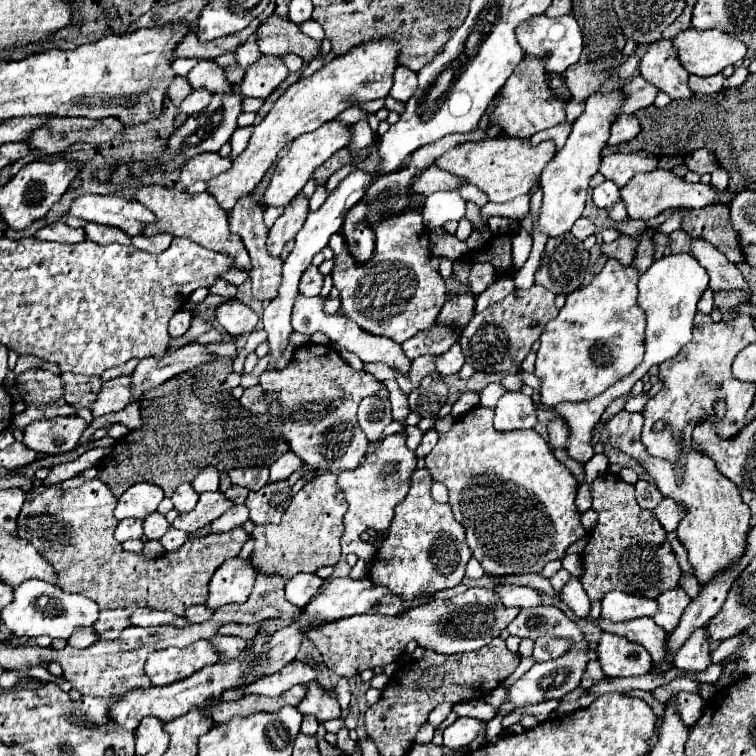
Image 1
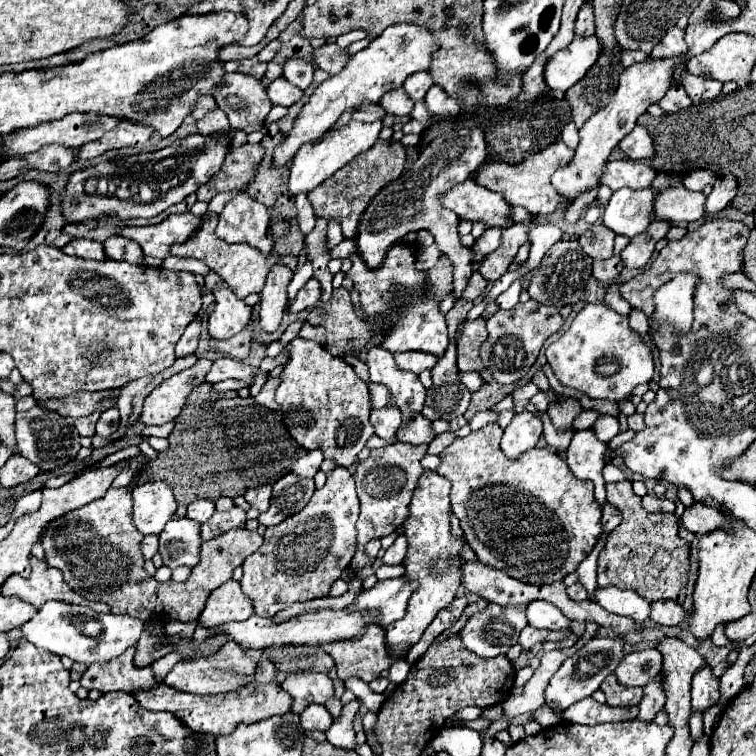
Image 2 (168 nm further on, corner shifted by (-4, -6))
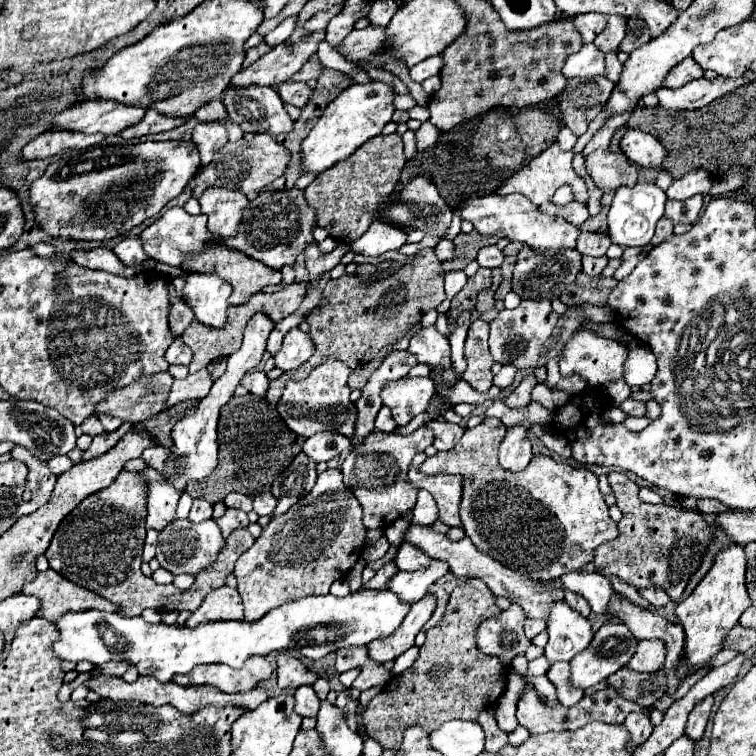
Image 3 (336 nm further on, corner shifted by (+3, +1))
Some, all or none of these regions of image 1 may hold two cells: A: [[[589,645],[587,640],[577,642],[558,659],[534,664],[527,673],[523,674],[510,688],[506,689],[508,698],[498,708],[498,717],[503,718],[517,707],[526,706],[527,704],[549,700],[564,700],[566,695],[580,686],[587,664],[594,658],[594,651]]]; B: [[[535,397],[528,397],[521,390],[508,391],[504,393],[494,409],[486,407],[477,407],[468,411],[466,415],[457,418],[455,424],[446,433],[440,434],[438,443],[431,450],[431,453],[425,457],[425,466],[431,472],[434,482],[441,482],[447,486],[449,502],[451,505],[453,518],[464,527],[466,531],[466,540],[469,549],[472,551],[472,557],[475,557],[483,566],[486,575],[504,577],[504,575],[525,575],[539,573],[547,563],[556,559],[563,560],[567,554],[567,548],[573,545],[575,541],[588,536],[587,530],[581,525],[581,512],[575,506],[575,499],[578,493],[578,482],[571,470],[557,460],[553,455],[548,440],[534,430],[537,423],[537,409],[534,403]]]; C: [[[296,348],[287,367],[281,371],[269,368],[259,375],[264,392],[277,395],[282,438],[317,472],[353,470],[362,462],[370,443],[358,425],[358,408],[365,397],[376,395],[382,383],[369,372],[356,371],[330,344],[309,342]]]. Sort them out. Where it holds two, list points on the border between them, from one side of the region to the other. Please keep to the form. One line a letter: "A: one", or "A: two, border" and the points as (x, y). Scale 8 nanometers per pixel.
A: one
B: two, border (494, 410), (493, 425), (498, 431), (533, 429)
C: one

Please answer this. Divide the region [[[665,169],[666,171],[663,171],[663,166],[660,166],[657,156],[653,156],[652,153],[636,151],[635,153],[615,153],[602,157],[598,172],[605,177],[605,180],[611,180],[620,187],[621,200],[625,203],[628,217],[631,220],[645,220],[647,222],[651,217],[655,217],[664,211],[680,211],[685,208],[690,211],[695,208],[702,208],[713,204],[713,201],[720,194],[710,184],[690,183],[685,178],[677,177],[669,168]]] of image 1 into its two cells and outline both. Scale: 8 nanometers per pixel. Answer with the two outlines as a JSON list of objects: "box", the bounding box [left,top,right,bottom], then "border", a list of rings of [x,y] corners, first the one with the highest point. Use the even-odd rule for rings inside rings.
[{"box":[598,151,660,188],"border":[[[636,151],[635,153],[615,153],[602,157],[598,172],[620,188],[625,187],[638,173],[658,169],[660,163],[652,153]]]},{"box":[620,166,720,222],"border":[[[660,166],[653,171],[638,173],[628,185],[620,188],[621,200],[625,203],[631,220],[647,222],[664,211],[680,211],[685,208],[690,211],[702,208],[713,204],[720,194],[710,184],[690,183],[685,178],[677,177],[669,168],[665,169],[666,171],[663,171],[663,166]]]}]

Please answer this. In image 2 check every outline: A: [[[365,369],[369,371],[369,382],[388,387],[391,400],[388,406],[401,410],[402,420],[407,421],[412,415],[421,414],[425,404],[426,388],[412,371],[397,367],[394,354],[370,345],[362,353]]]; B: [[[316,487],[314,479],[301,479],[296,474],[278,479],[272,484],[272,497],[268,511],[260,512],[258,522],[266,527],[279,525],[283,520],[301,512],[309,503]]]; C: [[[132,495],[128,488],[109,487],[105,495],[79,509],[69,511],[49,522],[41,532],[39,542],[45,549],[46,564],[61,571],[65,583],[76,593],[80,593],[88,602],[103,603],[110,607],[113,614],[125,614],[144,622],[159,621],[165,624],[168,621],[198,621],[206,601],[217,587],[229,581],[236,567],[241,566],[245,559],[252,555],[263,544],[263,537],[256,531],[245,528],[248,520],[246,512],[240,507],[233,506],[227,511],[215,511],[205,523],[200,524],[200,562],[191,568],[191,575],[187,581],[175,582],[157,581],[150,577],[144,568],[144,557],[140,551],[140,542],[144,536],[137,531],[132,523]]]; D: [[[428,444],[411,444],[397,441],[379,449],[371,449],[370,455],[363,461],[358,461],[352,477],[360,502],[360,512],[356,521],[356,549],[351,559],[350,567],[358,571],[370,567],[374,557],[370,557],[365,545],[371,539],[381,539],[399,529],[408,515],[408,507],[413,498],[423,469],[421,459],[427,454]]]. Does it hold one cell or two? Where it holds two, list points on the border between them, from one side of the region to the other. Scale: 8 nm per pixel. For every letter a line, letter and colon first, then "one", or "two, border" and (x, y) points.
A: one
B: one
C: two, border (244, 528), (236, 527), (226, 530), (214, 538), (202, 542)
D: one

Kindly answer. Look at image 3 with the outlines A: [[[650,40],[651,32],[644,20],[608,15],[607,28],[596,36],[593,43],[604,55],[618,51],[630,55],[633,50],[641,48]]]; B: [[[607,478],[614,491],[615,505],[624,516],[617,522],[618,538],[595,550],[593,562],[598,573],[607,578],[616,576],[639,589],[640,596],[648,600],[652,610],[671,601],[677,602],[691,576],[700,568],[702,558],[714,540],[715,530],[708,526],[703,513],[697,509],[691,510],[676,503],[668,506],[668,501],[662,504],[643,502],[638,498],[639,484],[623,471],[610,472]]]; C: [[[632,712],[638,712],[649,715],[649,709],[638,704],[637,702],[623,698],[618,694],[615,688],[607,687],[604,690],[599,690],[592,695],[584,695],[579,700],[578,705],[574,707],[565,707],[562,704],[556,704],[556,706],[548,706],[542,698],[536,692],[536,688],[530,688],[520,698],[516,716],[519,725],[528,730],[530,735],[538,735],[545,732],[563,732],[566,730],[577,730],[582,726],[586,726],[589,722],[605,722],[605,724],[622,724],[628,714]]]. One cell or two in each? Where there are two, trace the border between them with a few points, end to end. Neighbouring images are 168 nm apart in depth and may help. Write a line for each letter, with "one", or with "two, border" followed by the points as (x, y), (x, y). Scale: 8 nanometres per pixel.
A: two, border (627, 19), (626, 31), (618, 46), (619, 50)
B: two, border (639, 589), (648, 585), (659, 585), (671, 600)
C: one

